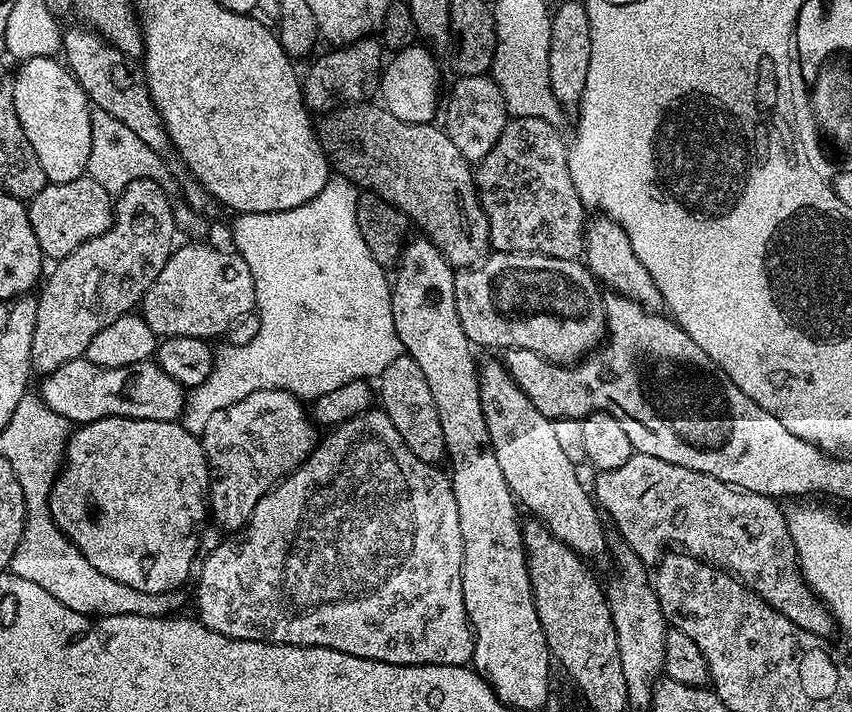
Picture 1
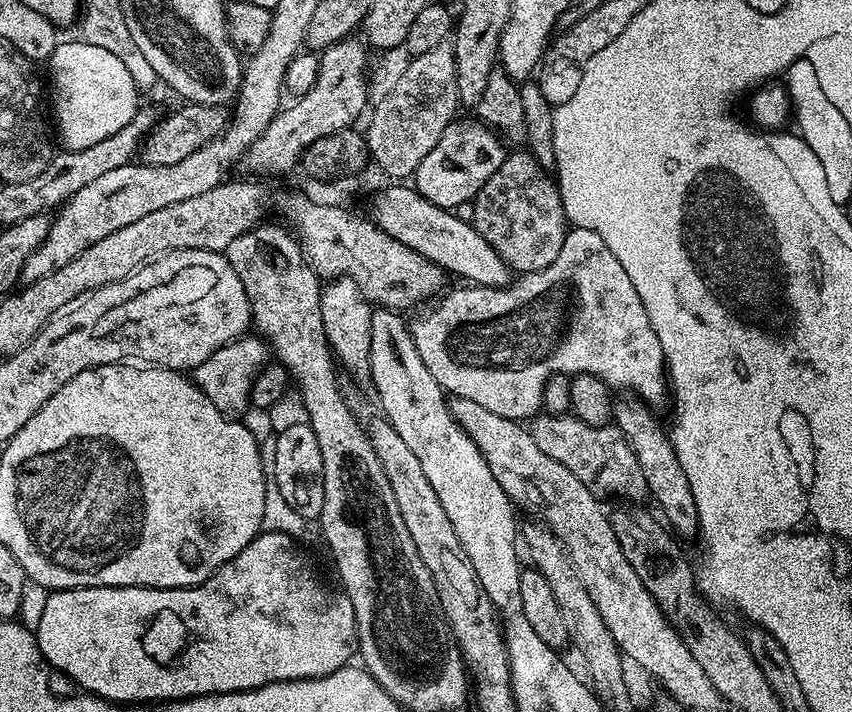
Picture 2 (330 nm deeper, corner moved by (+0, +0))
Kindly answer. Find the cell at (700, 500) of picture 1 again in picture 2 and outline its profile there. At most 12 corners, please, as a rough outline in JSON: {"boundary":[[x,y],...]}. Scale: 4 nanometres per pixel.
{"boundary":[[534,416],[534,442],[598,498],[648,496],[615,425]]}

